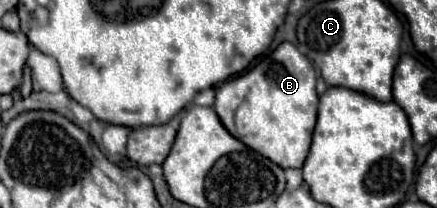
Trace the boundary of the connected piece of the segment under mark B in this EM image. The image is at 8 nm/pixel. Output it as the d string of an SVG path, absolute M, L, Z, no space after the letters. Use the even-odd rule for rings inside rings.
M283 42L269 56L263 56L245 74L239 74L223 82L221 86L217 86L215 112L219 114L229 134L233 134L237 140L241 140L251 150L257 150L261 156L269 158L281 168L301 168L309 154L311 134L313 134L315 120L317 120L319 96L315 92L315 82L317 82L317 72L313 64L291 42Z

